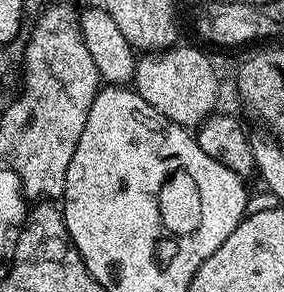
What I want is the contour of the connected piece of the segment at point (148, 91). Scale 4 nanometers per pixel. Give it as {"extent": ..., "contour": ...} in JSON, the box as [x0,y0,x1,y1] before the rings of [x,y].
{"extent":[131,46,217,130],"contour":[[[174,46],[156,54],[145,54],[138,59],[131,81],[132,87],[159,114],[171,122],[190,130],[196,129],[207,117],[213,115],[217,104],[217,72],[213,64],[197,48]]]}

